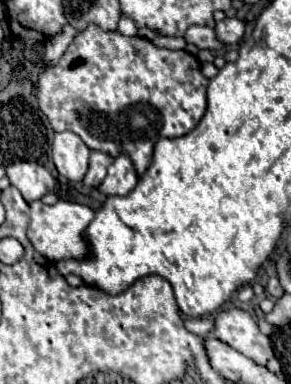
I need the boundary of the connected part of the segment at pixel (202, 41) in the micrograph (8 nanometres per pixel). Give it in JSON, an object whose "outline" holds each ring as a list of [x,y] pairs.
{"outline":[[[200,25],[188,27],[184,37],[186,37],[188,43],[194,43],[198,49],[210,49],[210,51],[216,51],[216,53],[222,53],[222,51],[228,49],[228,45],[218,39],[218,35],[212,27],[200,27]]]}

